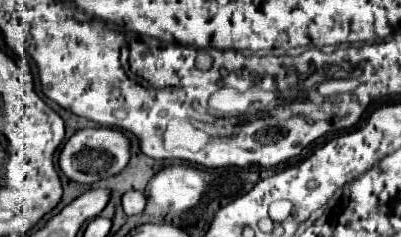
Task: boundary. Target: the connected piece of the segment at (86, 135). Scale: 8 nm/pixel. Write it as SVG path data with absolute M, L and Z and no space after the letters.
M83 128L75 132L63 146L59 154L59 168L61 172L79 184L93 184L97 180L109 178L121 172L129 162L129 138L111 128Z

